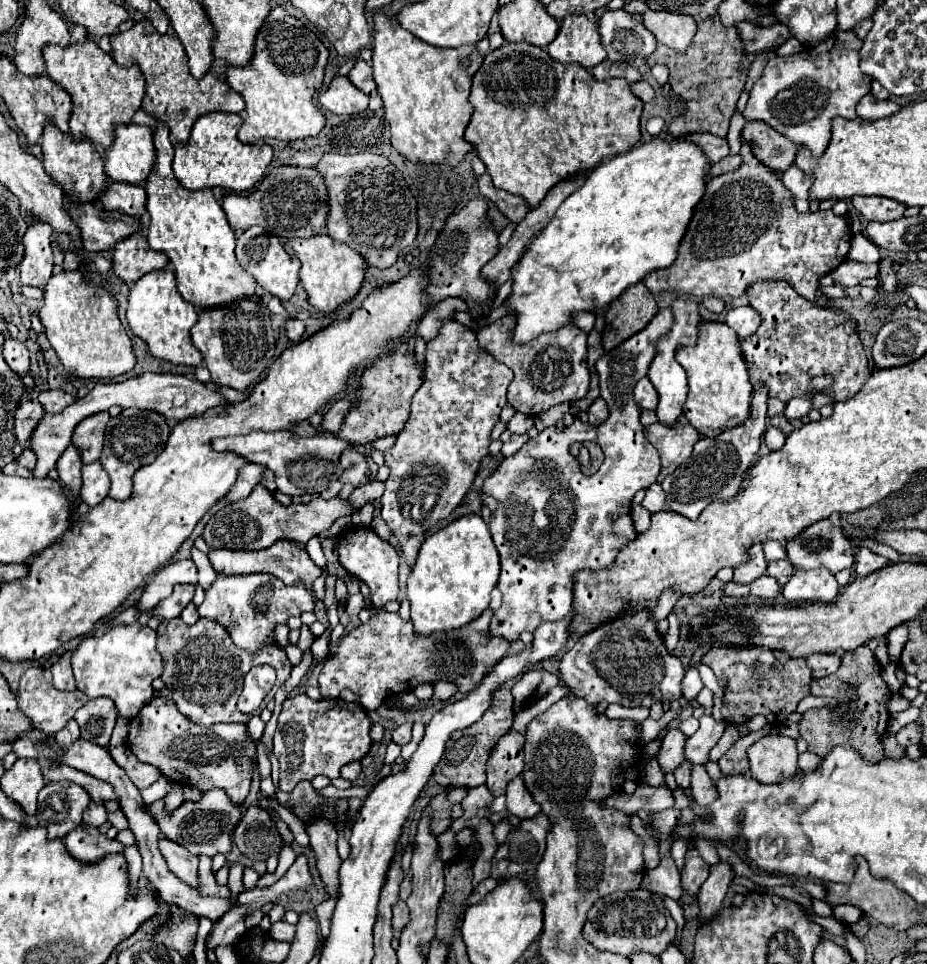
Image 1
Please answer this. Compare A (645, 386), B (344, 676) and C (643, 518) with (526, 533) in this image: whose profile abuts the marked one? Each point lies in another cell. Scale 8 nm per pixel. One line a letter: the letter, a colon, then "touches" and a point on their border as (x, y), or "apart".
A: touches (632, 393)
B: touches (494, 634)
C: touches (632, 519)

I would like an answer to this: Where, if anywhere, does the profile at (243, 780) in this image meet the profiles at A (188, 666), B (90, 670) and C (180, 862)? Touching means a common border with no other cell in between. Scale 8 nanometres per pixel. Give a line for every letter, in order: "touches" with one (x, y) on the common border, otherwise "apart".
A: touches (201, 723)
B: touches (140, 710)
C: apart

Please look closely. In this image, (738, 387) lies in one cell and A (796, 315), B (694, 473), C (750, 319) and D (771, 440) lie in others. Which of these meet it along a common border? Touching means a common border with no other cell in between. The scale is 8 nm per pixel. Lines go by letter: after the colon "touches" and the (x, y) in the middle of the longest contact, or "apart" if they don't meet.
A: touches (745, 363)
B: touches (735, 425)
C: touches (733, 330)
D: apart

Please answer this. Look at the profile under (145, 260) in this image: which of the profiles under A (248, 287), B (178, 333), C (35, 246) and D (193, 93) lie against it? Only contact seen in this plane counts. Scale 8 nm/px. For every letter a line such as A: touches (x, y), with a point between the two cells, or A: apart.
A: touches (155, 249)
B: touches (148, 272)
C: apart
D: apart

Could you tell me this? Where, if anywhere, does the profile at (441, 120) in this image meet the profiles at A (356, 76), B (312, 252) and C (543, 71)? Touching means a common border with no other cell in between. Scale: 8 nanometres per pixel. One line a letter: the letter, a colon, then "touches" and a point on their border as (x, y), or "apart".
A: touches (373, 78)
B: apart
C: touches (472, 107)

